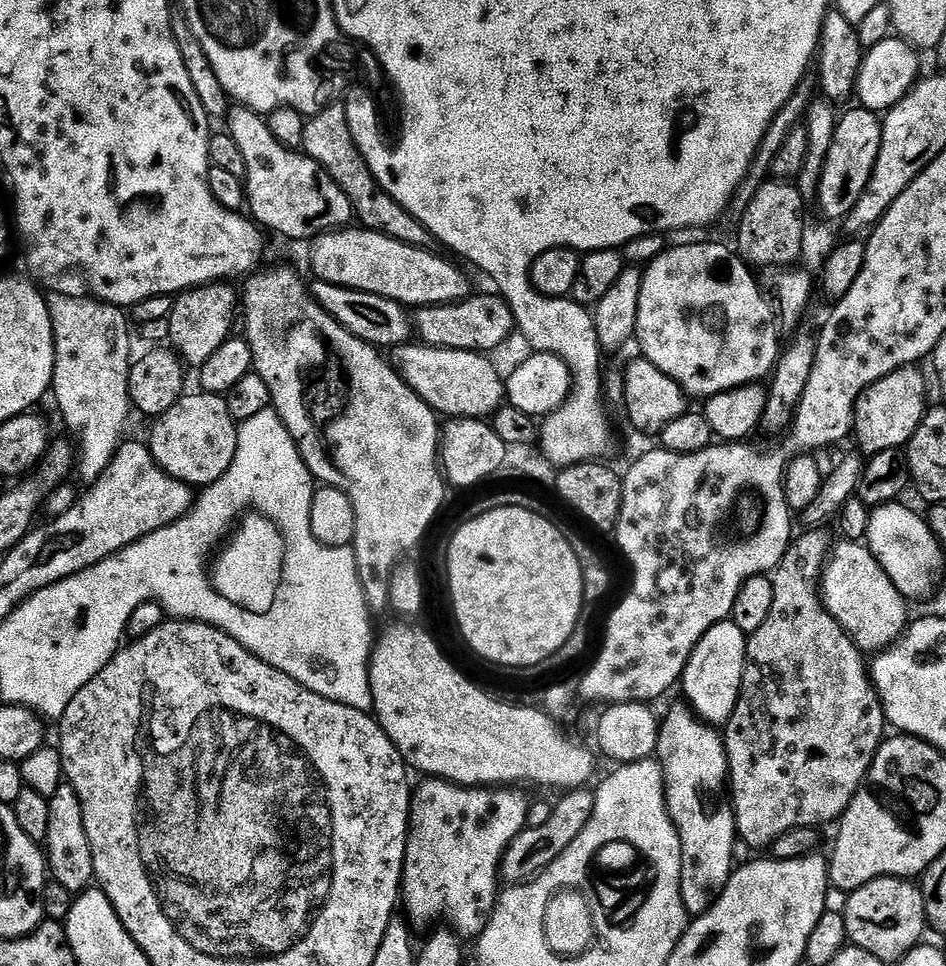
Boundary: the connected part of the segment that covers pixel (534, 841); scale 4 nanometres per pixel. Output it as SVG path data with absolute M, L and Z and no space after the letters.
M591 787L573 788L565 791L561 796L564 797L553 803L552 813L546 826L525 828L509 846L501 864L501 879L505 883L525 883L540 871L547 869L568 849L570 842L574 842L574 838L582 834L586 822L590 822L596 801L596 793Z

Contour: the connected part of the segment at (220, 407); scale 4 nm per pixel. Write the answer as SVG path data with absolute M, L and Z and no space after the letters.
M201 391L200 396L184 394L155 421L150 447L152 456L166 474L189 486L213 484L234 462L237 421L233 420L223 395Z

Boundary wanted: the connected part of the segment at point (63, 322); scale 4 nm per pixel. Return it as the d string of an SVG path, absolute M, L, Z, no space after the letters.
M56 292L53 296L47 297L48 301L48 313L50 314L50 322L52 323L52 337L54 338L54 350L56 351L56 361L54 362L54 374L52 375L52 386L50 389L51 395L56 395L56 404L60 407L60 416L68 423L68 428L72 432L77 432L80 435L80 444L78 440L78 476L80 476L85 482L91 482L97 480L100 475L106 470L106 466L110 466L110 462L114 458L117 448L122 443L122 437L125 435L124 423L128 420L128 412L130 413L130 403L128 395L128 373L130 367L130 361L133 359L132 354L132 340L128 337L128 324L130 320L127 315L124 316L119 307L115 304L105 304L102 300L95 298L89 298L84 296L67 296L64 292Z

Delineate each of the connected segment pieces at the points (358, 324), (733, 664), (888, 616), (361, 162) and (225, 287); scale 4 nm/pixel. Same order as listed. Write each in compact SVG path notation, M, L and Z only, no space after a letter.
M316 280L313 285L311 285L310 292L316 303L358 339L384 350L391 349L397 344L409 343L414 332L414 324L409 313L408 316L404 313L407 312L405 305L394 302L390 298L382 298L378 294L328 284L325 280Z
M731 620L718 623L696 644L681 676L681 689L688 698L687 703L705 723L722 726L732 716L740 697L742 674L747 656L747 633L738 629Z
M840 542L837 548L835 545L834 555L822 572L822 599L828 607L828 613L847 630L856 647L865 654L876 654L895 644L910 620L906 599L895 588L886 570L872 556L871 550L860 542Z
M333 102L304 126L304 155L317 160L326 174L350 198L355 219L371 232L381 232L395 240L413 244L416 248L428 248L430 233L428 227L414 218L393 196L374 178L366 158L354 142L348 125L348 109L343 103Z
M228 282L202 284L179 293L168 313L168 340L185 365L199 366L233 335L232 323L238 320L238 292Z

